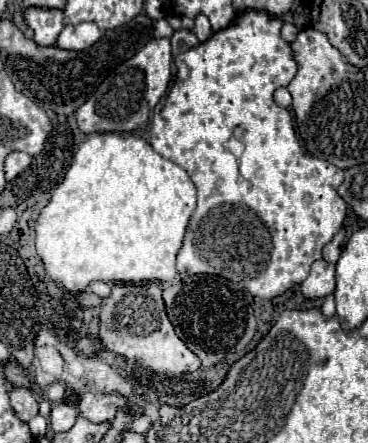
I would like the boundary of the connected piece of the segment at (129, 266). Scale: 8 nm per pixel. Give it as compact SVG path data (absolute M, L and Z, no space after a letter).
M96 132L80 144L62 184L40 212L36 224L36 250L44 262L46 274L72 294L86 290L88 284L96 280L172 282L176 276L176 254L182 246L194 208L196 186L184 168L162 158L140 136Z

